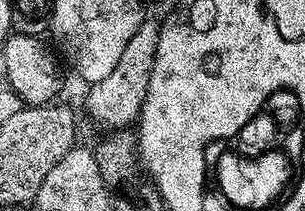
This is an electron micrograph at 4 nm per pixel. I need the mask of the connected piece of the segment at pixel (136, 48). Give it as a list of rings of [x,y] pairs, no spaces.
[[[143,19],[140,30],[132,34],[120,62],[102,81],[89,85],[86,92],[86,112],[102,130],[124,130],[133,125],[140,113],[144,94],[148,94],[148,78],[152,78],[152,62],[156,62],[156,42],[160,42],[160,24],[156,19]]]

